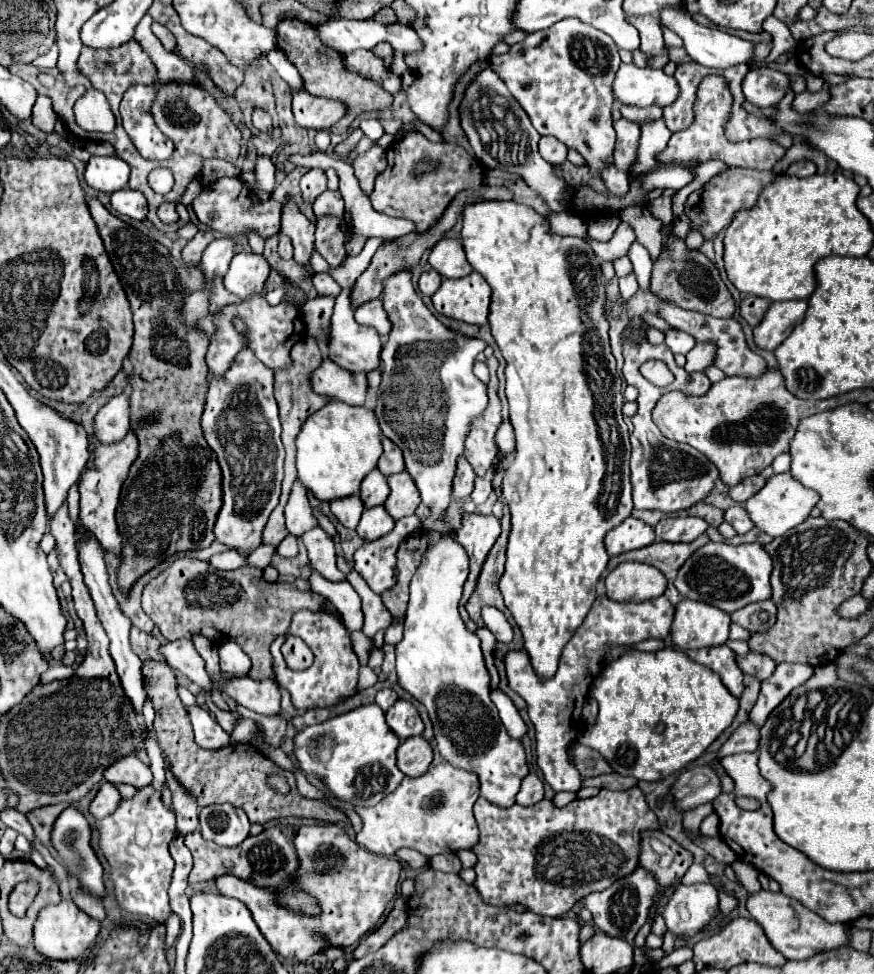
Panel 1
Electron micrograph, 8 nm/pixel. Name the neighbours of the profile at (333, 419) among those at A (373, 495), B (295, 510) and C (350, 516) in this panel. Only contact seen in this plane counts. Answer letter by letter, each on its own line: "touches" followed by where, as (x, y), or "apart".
A: touches (363, 479)
B: touches (303, 483)
C: touches (343, 497)

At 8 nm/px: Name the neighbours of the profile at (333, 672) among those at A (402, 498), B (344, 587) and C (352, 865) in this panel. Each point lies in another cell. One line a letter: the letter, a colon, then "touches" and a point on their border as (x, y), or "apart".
A: apart
B: touches (344, 625)
C: apart

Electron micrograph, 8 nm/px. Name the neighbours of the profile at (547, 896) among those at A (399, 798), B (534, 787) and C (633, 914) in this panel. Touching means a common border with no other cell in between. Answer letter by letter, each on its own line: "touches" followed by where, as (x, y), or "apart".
A: touches (476, 824)
B: touches (528, 805)
C: touches (608, 886)

